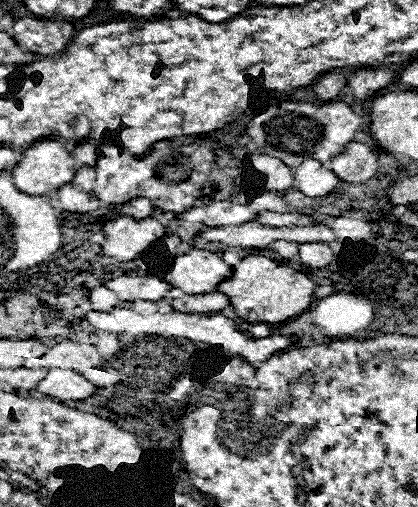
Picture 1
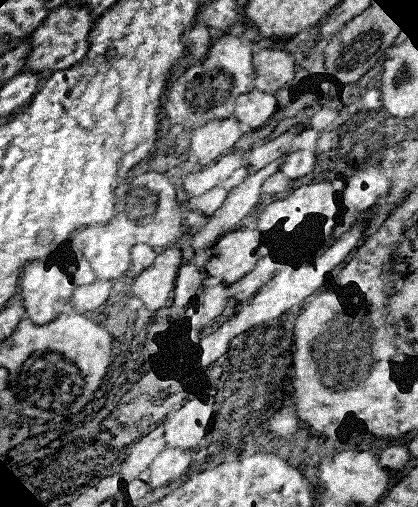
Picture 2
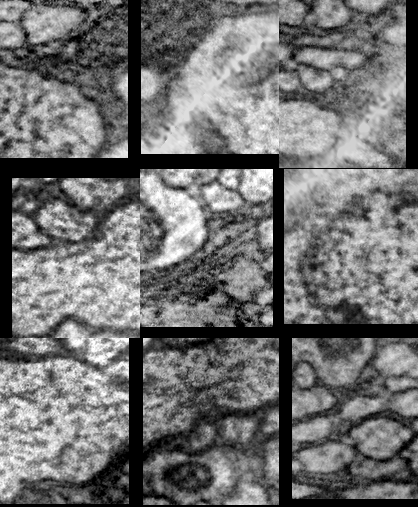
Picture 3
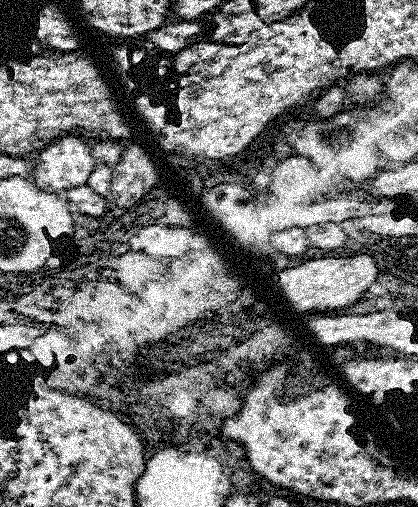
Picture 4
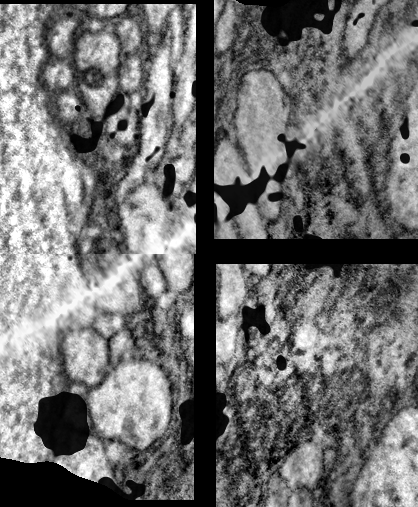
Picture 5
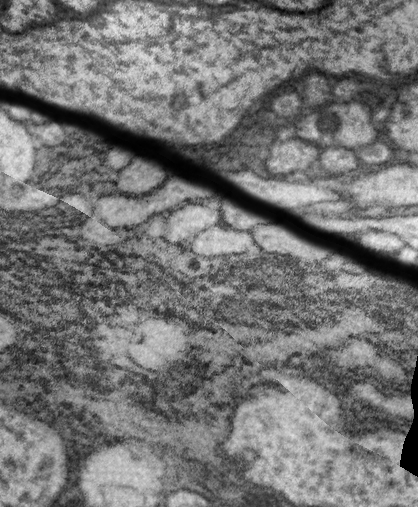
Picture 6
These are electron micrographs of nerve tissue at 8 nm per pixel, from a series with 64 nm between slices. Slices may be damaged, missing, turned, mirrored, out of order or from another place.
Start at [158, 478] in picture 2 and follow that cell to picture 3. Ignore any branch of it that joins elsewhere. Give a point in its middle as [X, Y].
[8, 36]

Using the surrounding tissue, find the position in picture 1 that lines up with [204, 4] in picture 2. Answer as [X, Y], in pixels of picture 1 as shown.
[357, 66]

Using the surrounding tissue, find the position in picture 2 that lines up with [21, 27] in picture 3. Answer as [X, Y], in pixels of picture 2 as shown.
[164, 455]

